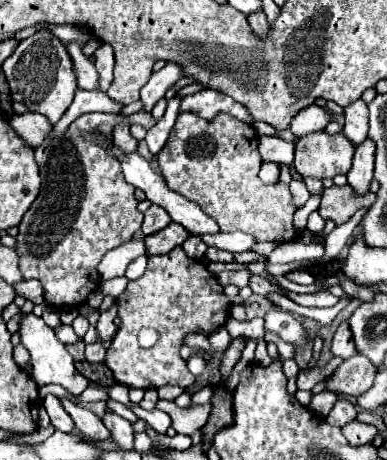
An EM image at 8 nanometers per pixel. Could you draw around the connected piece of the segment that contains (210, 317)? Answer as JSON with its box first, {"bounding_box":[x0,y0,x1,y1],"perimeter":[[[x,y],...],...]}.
{"bounding_box":[105,246,229,390],"perimeter":[[[181,246],[169,254],[149,256],[145,274],[127,284],[125,292],[117,298],[117,304],[121,326],[107,350],[105,364],[111,368],[117,382],[143,390],[169,384],[189,388],[195,382],[195,376],[179,356],[183,338],[189,332],[209,336],[229,314],[229,300],[223,296],[223,288],[215,274],[211,274],[205,264],[187,258]]]}

